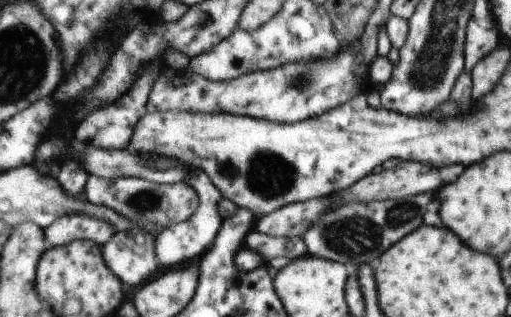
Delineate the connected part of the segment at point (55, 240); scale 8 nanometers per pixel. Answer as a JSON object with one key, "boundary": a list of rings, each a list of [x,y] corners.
{"boundary":[[[71,214],[58,218],[44,229],[48,247],[64,246],[75,240],[91,240],[102,246],[114,236],[116,230],[109,222],[102,222],[92,216]]]}

